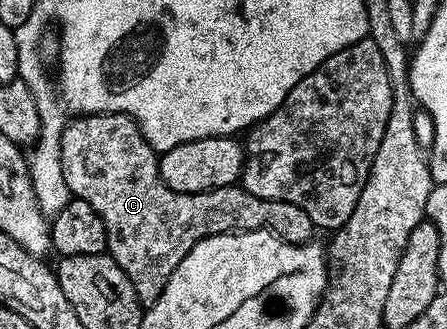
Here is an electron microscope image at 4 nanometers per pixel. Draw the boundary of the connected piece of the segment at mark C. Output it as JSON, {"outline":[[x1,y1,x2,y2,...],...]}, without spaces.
{"outline":[[89,113,68,120,59,140,59,158,67,192,80,197,101,215,107,232,107,253,133,283,139,304,154,305,165,291,177,263,198,241,218,233,266,229,294,245,306,245,317,226,293,203,257,199,238,184,204,193,173,191,159,174,160,154,143,137,139,122,128,113]]}

